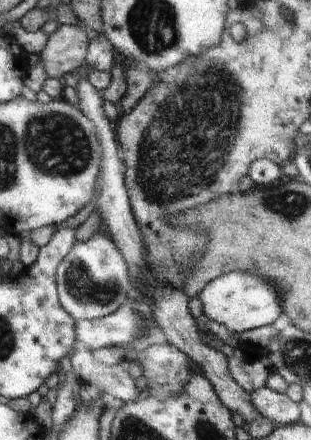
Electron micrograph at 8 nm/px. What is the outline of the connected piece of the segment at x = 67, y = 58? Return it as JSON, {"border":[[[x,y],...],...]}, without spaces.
{"border":[[[59,24],[39,53],[48,78],[62,79],[66,73],[75,74],[86,62],[89,41],[95,37],[92,33],[84,25]]]}

